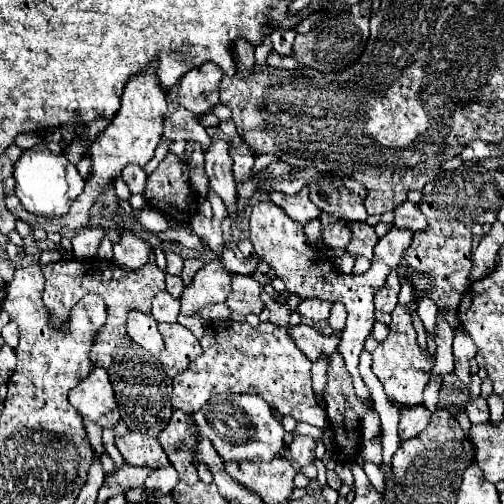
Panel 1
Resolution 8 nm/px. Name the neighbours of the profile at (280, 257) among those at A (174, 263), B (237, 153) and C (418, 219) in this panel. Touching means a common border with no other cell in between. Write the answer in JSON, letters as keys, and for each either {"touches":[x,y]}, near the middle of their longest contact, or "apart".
{"A":"apart","B":"apart","C":{"touches":[404,227]}}

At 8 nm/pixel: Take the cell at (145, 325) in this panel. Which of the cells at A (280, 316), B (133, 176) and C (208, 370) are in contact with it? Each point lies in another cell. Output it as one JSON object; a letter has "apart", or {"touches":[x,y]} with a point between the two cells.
{"A":"apart","B":"apart","C":"apart"}

